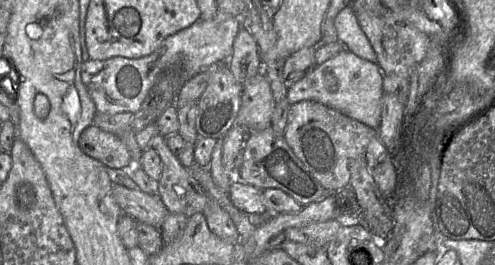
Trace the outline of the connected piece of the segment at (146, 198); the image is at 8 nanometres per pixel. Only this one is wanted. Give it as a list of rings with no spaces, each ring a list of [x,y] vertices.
[[[112,184],[112,193],[122,213],[129,215],[136,222],[160,228],[168,214],[157,195],[119,184]]]

